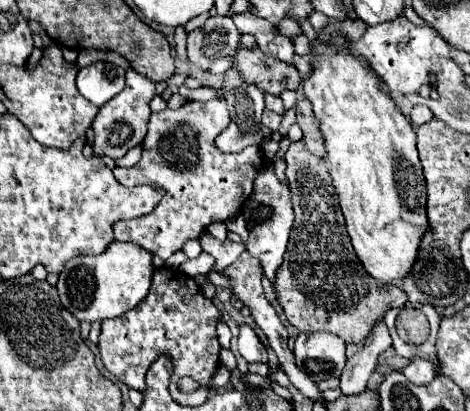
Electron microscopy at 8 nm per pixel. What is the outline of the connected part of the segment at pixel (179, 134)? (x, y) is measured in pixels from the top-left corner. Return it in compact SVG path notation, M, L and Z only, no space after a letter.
M212 99L212 101L188 101L184 107L172 111L164 109L160 113L150 115L148 123L148 135L142 143L142 157L138 165L134 167L116 167L114 177L118 183L124 187L134 187L134 185L150 185L156 189L164 191L164 197L160 203L154 207L152 213L140 215L130 221L116 221L114 223L114 241L124 241L124 243L136 243L144 247L146 251L158 255L160 259L168 259L172 253L180 251L184 241L188 239L198 239L206 227L214 221L226 221L234 215L238 215L246 203L246 199L252 195L252 181L256 173L262 167L262 155L260 147L248 147L240 153L226 155L218 153L214 147L214 137L228 127L228 107L224 99Z

